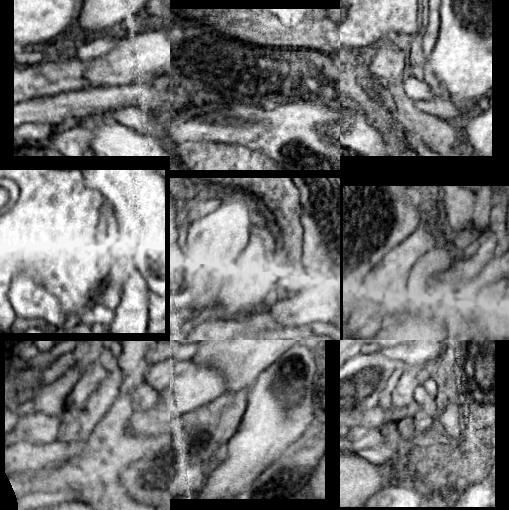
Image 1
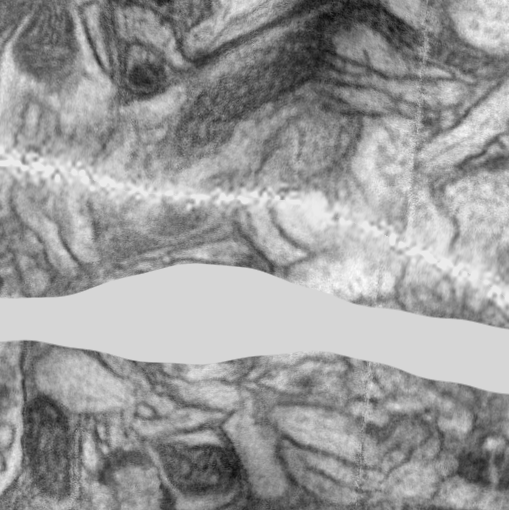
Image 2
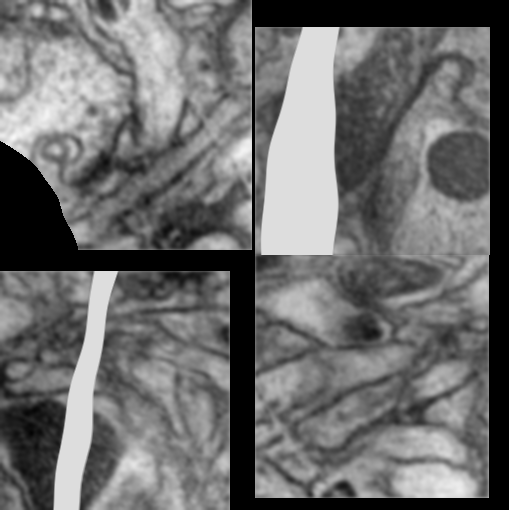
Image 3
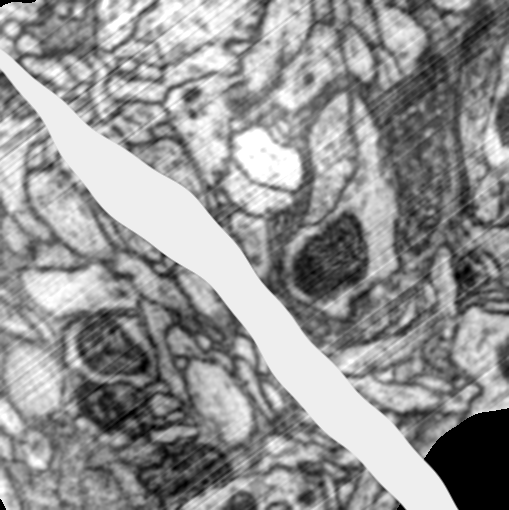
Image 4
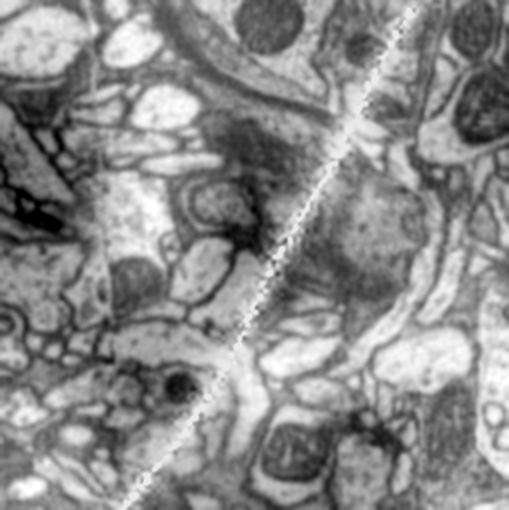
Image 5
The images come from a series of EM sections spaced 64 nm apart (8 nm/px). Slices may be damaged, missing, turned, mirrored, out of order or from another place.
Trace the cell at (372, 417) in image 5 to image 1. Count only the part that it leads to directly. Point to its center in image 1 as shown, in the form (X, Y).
(350, 392)

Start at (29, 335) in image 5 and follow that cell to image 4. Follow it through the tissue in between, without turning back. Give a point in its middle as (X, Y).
(144, 53)

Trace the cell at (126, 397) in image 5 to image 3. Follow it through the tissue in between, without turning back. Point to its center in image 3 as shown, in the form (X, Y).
(284, 447)

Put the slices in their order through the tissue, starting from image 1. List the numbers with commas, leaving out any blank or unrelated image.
1, 3, 4, 2, 5

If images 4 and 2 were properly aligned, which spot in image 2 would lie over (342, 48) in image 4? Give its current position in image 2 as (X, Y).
(395, 117)

